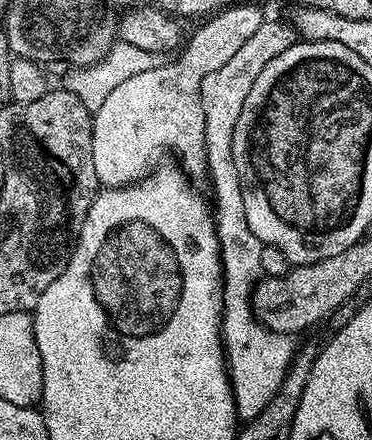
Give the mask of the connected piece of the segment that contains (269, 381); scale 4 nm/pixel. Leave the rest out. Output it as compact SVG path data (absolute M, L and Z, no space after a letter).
M265 19L258 31L218 71L206 75L201 85L202 111L206 115L206 181L212 184L210 208L224 264L224 312L220 314L220 335L228 363L228 378L232 380L236 416L244 423L254 420L262 407L274 399L298 348L289 334L270 331L252 311L252 291L262 277L262 245L246 223L242 179L238 179L238 163L234 163L234 127L238 127L238 118L242 116L242 107L246 107L246 95L250 95L254 79L262 75L270 59L278 59L282 51L298 40L295 28L284 21Z

